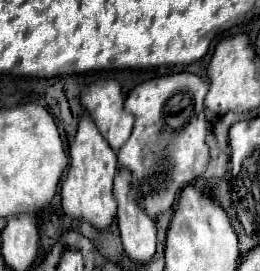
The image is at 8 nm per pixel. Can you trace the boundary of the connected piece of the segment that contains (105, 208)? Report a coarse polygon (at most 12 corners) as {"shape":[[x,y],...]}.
{"shape":[[89,114],[69,146],[63,212],[97,230],[117,218],[117,156]]}

